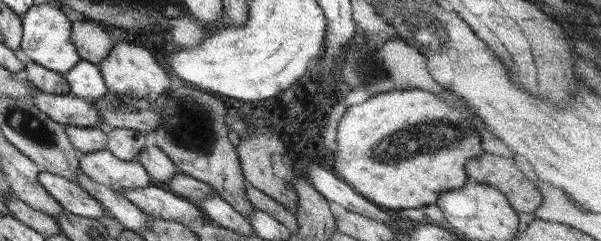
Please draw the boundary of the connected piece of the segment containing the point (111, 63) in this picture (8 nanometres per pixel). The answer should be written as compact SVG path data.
M127 42L116 43L111 47L109 55L103 58L103 61L97 65L109 95L115 94L135 99L144 99L153 103L158 100L161 94L166 94L167 90L171 89L171 84L173 84L163 66L143 46L127 44Z

